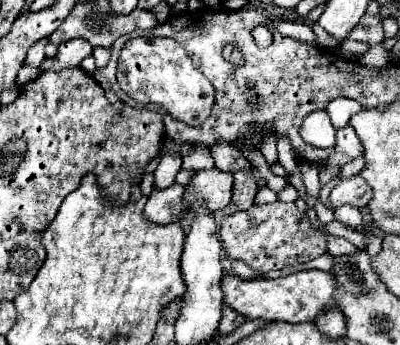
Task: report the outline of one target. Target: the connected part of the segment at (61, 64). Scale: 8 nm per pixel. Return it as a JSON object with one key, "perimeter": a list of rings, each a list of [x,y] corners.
{"perimeter":[[[74,38],[74,40],[62,42],[58,46],[58,54],[54,58],[44,58],[40,68],[60,72],[60,70],[66,70],[66,68],[80,66],[80,62],[90,54],[92,54],[90,44],[86,40],[82,40],[82,38]]]}

